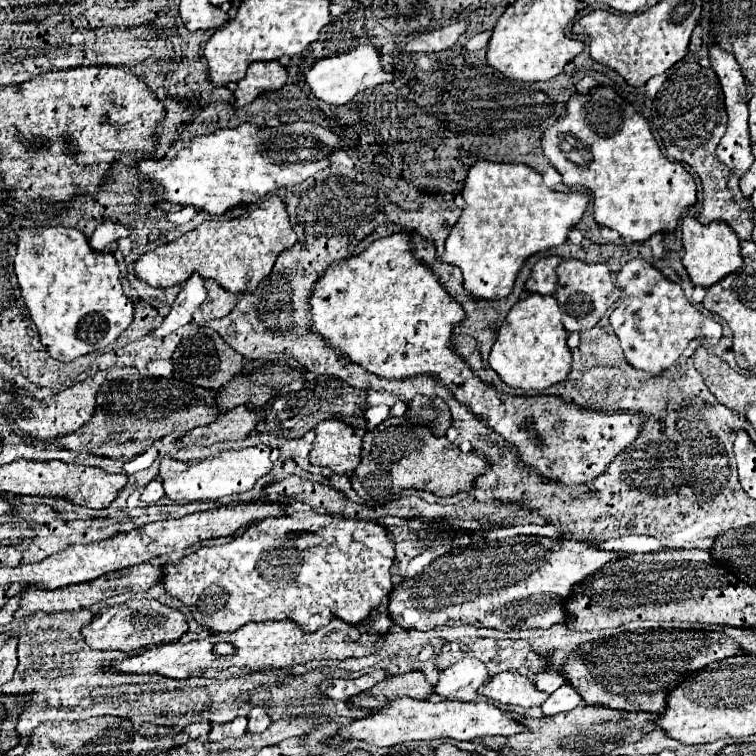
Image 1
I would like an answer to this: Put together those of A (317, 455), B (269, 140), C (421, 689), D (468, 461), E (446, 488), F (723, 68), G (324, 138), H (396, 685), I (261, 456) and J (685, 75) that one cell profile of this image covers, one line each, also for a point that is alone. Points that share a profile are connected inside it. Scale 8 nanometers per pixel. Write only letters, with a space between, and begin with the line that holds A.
A
B G
C H
D E
F
I
J

